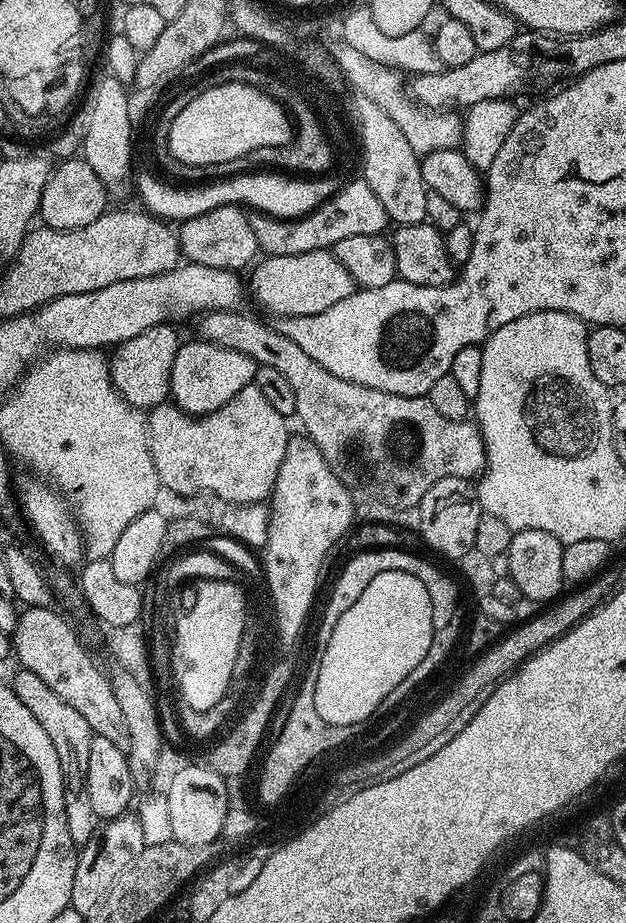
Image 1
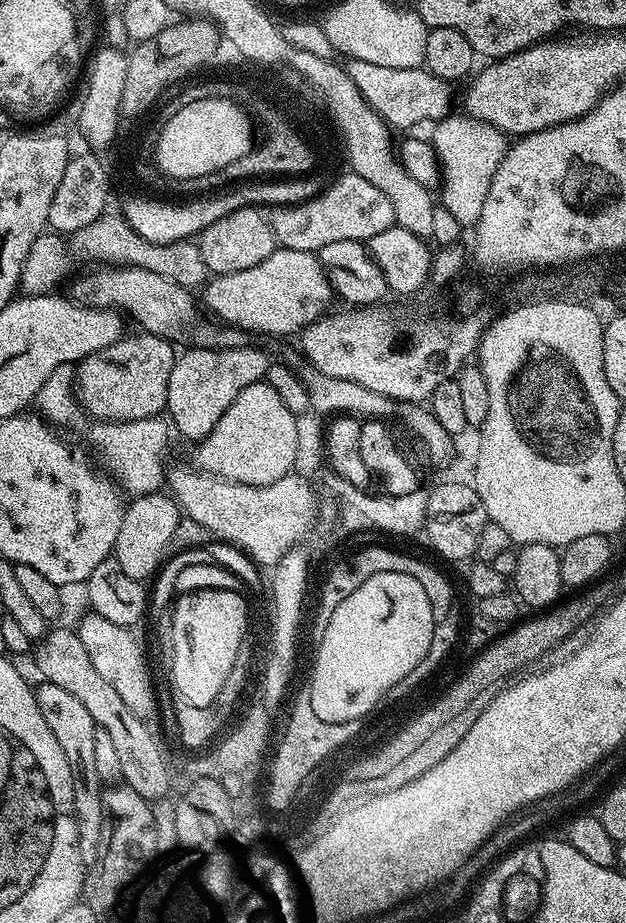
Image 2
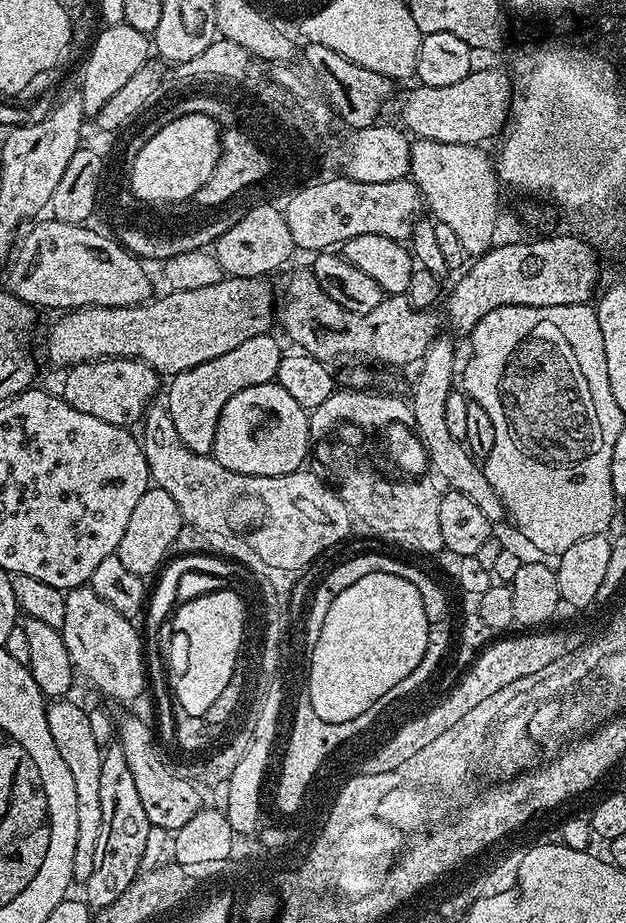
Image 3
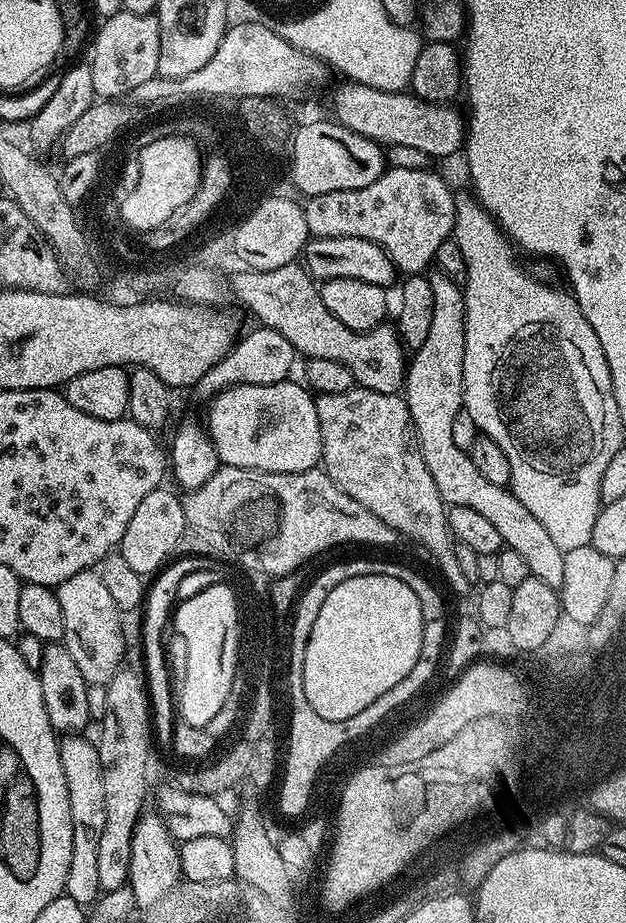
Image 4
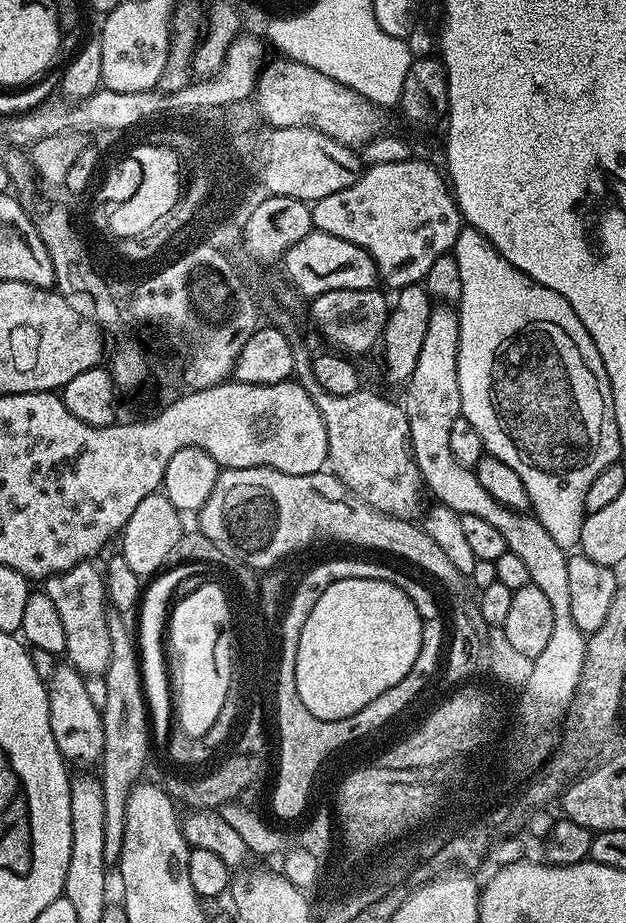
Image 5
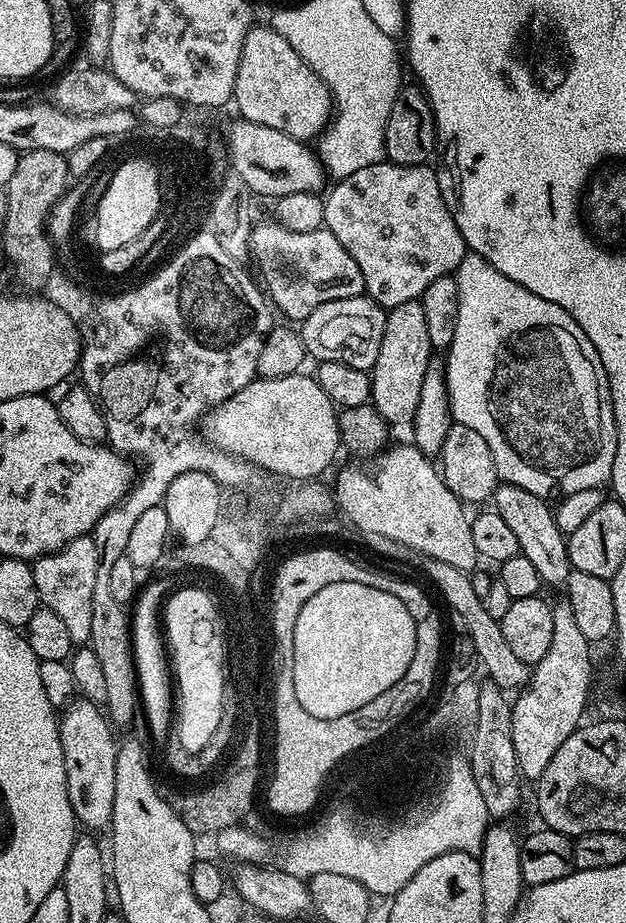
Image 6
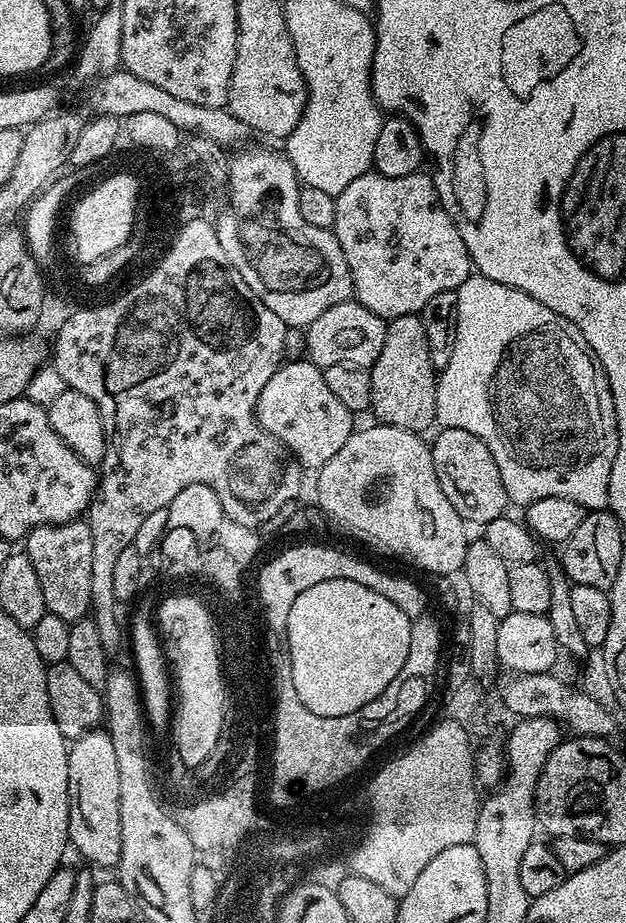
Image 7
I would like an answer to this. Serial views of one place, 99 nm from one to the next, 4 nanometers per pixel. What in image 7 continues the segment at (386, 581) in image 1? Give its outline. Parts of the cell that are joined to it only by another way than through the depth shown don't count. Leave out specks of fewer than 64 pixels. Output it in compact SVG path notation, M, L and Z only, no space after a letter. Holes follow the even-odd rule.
M346 580L318 582L310 590L302 590L290 606L288 619L288 653L292 663L294 688L300 688L304 704L316 712L352 712L356 704L374 700L402 670L410 653L412 620L394 606L393 602L376 594L367 586Z

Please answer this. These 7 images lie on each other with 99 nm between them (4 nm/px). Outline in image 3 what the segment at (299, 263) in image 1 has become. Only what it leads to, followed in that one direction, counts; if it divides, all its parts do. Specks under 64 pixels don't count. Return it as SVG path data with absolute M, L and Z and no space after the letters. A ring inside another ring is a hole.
M230 276L223 278L212 286L205 286L198 290L169 291L169 296L157 295L148 301L147 304L135 304L133 308L74 308L65 311L52 324L52 329L48 332L48 360L52 364L64 364L71 366L81 364L87 360L109 360L115 356L122 358L134 358L146 362L155 372L159 372L161 377L171 378L198 366L202 362L210 362L210 358L219 358L221 354L227 354L228 351L234 350L234 346L239 346L241 342L247 342L255 336L263 336L269 331L268 328L274 324L274 304L272 308L272 288L268 285L269 281L263 276L251 276L242 278L241 276Z

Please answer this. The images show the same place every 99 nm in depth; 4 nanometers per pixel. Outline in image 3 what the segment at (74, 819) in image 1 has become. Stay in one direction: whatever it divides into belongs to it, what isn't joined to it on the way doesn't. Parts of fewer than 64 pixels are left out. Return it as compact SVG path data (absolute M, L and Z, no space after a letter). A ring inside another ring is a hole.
M56 698L47 705L46 711L44 713L44 726L50 730L50 738L52 739L52 744L58 746L58 754L60 755L60 760L66 762L66 770L68 771L68 776L74 778L74 798L76 799L76 845L74 846L74 870L71 875L78 878L77 881L83 882L90 878L90 870L94 870L94 850L98 843L98 833L102 830L102 801L100 801L100 776L102 775L102 758L104 753L102 751L102 745L98 742L94 742L94 733L90 730L90 718L88 717L88 708L85 705L75 704L72 698Z

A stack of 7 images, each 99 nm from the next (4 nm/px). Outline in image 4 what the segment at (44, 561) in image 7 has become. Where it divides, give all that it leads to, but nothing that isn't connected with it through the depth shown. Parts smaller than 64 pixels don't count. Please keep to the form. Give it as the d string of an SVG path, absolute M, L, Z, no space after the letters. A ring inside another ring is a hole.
M96 570L74 574L74 578L66 578L66 582L59 584L54 591L66 618L62 641L64 648L70 650L86 683L107 685L125 663L124 624L120 621L122 613L119 606L106 590L106 585Z

